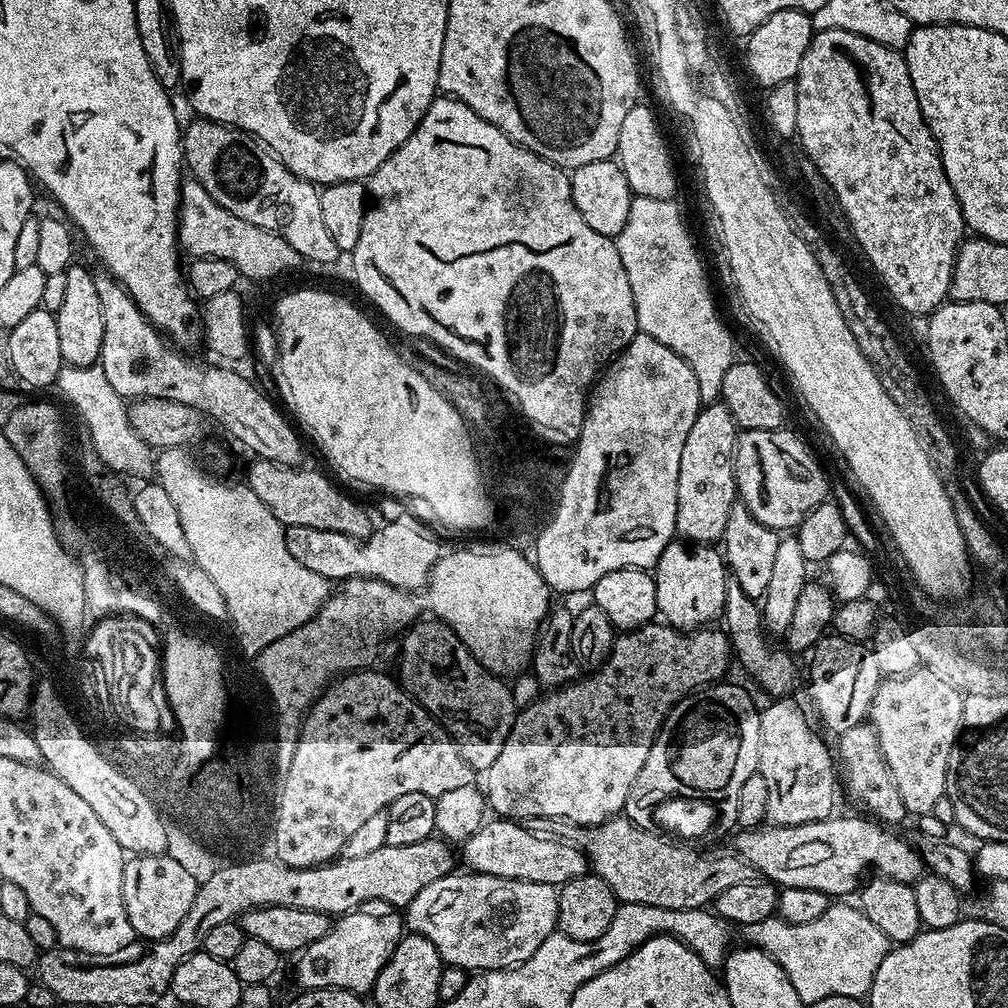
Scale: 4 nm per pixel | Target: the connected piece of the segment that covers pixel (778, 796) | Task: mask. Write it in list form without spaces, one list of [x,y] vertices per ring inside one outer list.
[[[776,698],[760,714],[760,767],[758,771],[770,786],[770,802],[766,802],[766,821],[773,828],[802,826],[827,820],[837,811],[838,764],[834,752],[812,729],[804,712],[792,698]]]

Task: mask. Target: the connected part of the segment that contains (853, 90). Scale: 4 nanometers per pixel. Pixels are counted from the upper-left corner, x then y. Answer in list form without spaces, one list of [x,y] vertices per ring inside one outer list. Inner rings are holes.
[[[846,30],[816,32],[802,58],[802,66],[798,70],[794,83],[798,90],[796,136],[798,141],[800,140],[801,146],[804,147],[803,155],[814,162],[814,166],[822,172],[823,178],[826,178],[830,186],[834,188],[849,226],[852,228],[855,243],[860,243],[865,258],[872,263],[873,270],[880,275],[881,282],[888,287],[888,292],[896,299],[898,307],[905,308],[908,314],[916,313],[928,316],[935,312],[941,304],[949,299],[956,249],[965,239],[966,225],[958,198],[950,186],[950,178],[946,178],[946,170],[942,166],[942,158],[940,157],[940,148],[936,145],[936,140],[928,129],[928,123],[925,122],[922,110],[918,106],[918,94],[910,82],[910,70],[906,66],[903,55],[897,49],[887,48],[878,42],[862,38],[858,34],[850,34]]]

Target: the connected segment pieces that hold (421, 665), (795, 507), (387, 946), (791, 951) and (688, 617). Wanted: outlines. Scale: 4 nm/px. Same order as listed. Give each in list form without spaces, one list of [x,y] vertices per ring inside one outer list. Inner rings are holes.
[[[435,618],[427,619],[417,619],[416,623],[403,633],[399,683],[409,696],[415,698],[417,704],[421,704],[431,716],[435,716],[444,725],[464,761],[477,773],[487,773],[488,768],[494,766],[498,754],[502,754],[502,746],[506,746],[506,738],[518,715],[512,689],[501,677],[495,676],[490,670],[481,666],[478,658],[474,658],[474,654],[461,642],[458,634],[454,634],[450,625],[443,624]]]
[[[788,428],[770,430],[745,429],[737,437],[737,455],[734,460],[737,497],[747,506],[758,522],[779,532],[796,530],[807,515],[829,495],[828,480],[812,452]]]
[[[376,901],[363,909],[345,913],[339,917],[331,931],[327,932],[322,939],[318,939],[299,955],[296,966],[296,980],[301,989],[348,989],[357,994],[366,994],[376,984],[378,974],[382,966],[388,964],[397,943],[404,934],[404,920],[401,913],[390,904]]]
[[[852,902],[829,903],[822,918],[814,918],[814,922],[802,926],[781,920],[776,914],[762,922],[746,925],[742,928],[743,943],[760,948],[786,970],[805,1006],[831,996],[867,997],[874,974],[878,974],[882,958],[890,951],[890,941],[855,903],[848,903]]]
[[[673,542],[660,555],[660,561],[654,569],[656,611],[668,627],[691,634],[715,625],[723,617],[730,573],[723,555],[714,549],[712,546],[689,546],[684,542]]]

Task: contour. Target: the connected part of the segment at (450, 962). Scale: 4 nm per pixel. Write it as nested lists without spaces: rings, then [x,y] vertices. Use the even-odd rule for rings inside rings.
[[[464,870],[461,876],[453,874],[438,878],[438,882],[430,882],[430,886],[422,890],[418,898],[407,906],[406,928],[409,933],[434,942],[445,965],[465,970],[503,970],[529,960],[534,950],[538,950],[538,946],[542,946],[542,942],[557,931],[557,918],[558,892],[553,885]]]

